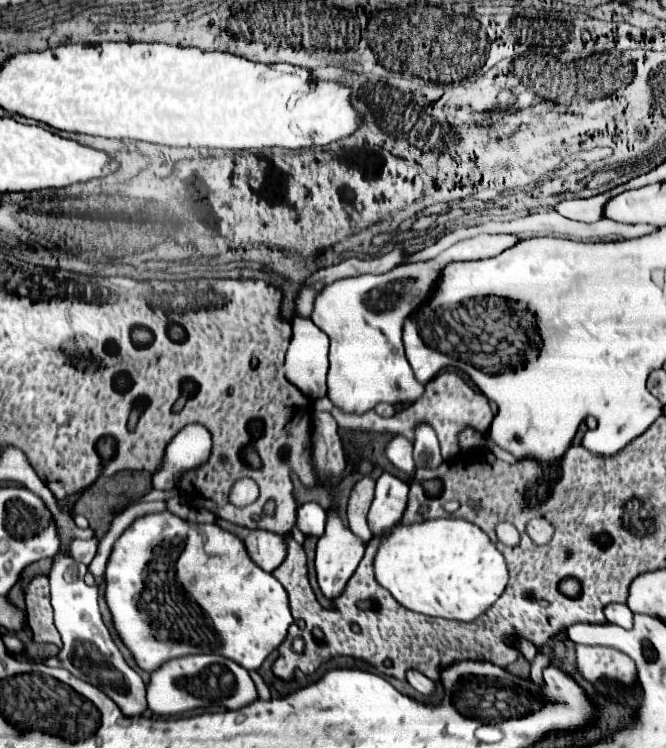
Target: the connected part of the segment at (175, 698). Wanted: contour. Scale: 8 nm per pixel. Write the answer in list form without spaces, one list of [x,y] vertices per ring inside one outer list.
[[[195,654],[169,660],[151,674],[151,682],[147,686],[147,706],[157,716],[179,714],[211,704],[221,704],[227,710],[237,710],[245,704],[251,704],[253,700],[257,700],[257,690],[249,672],[237,662],[217,654]]]

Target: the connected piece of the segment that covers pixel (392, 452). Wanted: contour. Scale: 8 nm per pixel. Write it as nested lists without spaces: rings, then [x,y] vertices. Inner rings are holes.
[[[395,438],[393,442],[387,444],[385,448],[387,460],[397,466],[399,470],[413,474],[415,472],[415,462],[413,462],[413,444],[405,438]]]

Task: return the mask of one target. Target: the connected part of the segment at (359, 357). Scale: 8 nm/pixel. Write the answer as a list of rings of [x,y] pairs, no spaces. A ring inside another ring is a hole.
[[[479,234],[459,240],[429,262],[407,262],[385,274],[363,274],[327,284],[315,296],[309,318],[329,336],[327,398],[333,402],[333,406],[337,406],[343,414],[361,414],[373,410],[379,402],[415,402],[425,386],[415,380],[413,370],[405,358],[401,342],[403,320],[411,316],[415,308],[427,302],[439,280],[441,268],[447,262],[491,258],[513,246],[517,240],[519,238],[511,234]]]

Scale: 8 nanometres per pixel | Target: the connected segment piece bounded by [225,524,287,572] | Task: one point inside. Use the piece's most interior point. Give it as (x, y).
(268, 550)

